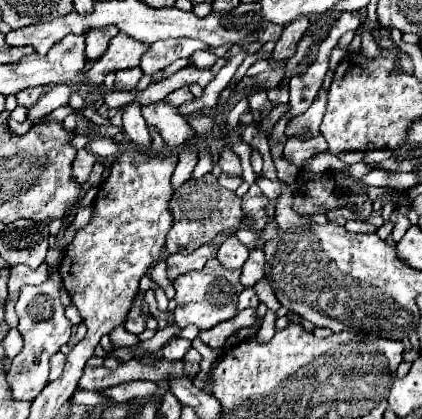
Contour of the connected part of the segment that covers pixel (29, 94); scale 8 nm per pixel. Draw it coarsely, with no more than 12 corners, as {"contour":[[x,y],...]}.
{"contour":[[44,86],[26,88],[16,94],[18,104],[32,106],[44,94]]}

